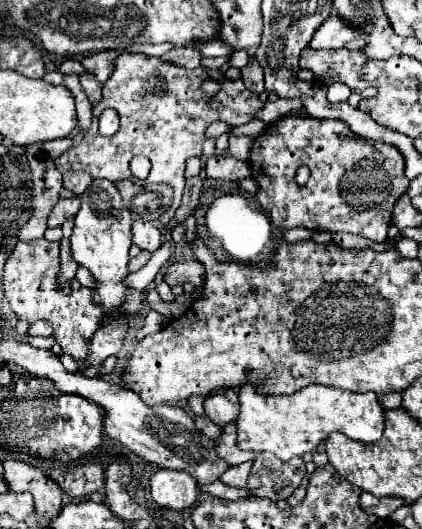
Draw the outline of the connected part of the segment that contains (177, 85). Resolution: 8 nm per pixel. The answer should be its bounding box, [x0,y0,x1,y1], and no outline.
[53,54,263,225]

